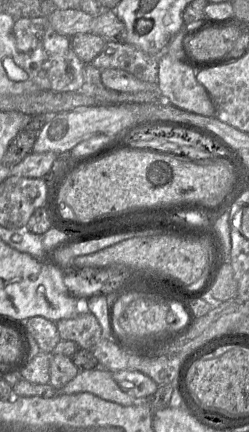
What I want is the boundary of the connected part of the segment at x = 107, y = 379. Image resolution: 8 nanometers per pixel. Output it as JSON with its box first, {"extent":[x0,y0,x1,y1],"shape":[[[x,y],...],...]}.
{"extent":[58,367,144,406],"shape":[[[102,367],[79,371],[75,378],[68,382],[62,389],[58,389],[59,394],[76,394],[82,392],[92,393],[104,400],[115,402],[123,406],[131,406],[134,403],[137,403],[137,401],[144,401],[136,400],[132,396],[122,391],[119,385],[114,380],[112,372]]]}

